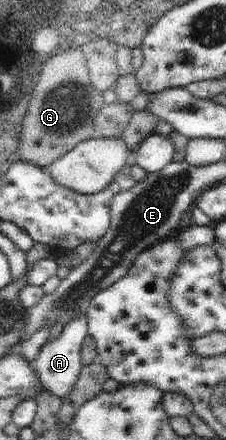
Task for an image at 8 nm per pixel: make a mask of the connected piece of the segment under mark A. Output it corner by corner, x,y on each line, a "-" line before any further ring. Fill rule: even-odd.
81,314
78,318
67,322
63,331
54,340
47,342
37,355
33,364
34,372
40,378
43,388
49,390
55,396
62,397
73,390
77,383
80,371
83,368
81,362
81,350
85,338
88,336
88,317

